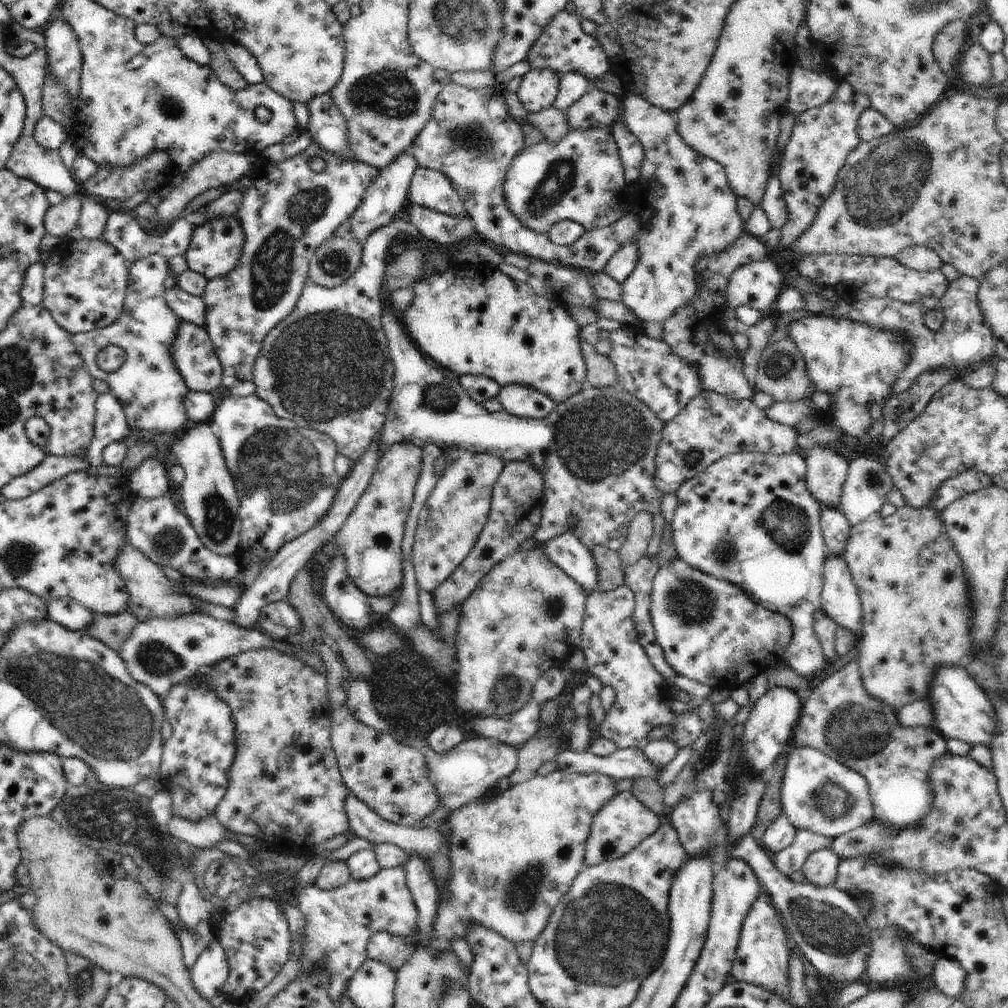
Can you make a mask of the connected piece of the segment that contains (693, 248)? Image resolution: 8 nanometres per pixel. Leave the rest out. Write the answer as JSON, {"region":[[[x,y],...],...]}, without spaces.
{"region":[[[626,93],[623,96],[623,117],[626,128],[628,128],[628,130],[630,130],[630,132],[632,132],[632,134],[638,138],[644,153],[638,184],[640,184],[640,186],[642,186],[642,190],[644,190],[642,203],[645,205],[645,208],[642,210],[642,212],[640,212],[640,214],[643,215],[640,216],[639,234],[635,240],[635,243],[638,244],[638,252],[640,252],[640,256],[638,256],[638,260],[636,260],[636,266],[634,266],[634,270],[632,270],[630,273],[630,276],[628,276],[628,278],[626,278],[626,280],[621,284],[621,301],[622,304],[624,304],[628,310],[631,310],[641,321],[666,322],[666,319],[670,318],[670,316],[672,316],[676,310],[684,308],[688,302],[692,302],[692,300],[698,296],[698,290],[700,290],[700,276],[694,272],[694,268],[696,268],[698,260],[700,260],[700,258],[706,258],[706,256],[710,256],[710,254],[723,252],[724,250],[730,248],[730,244],[732,244],[734,240],[737,240],[737,238],[740,238],[740,235],[746,231],[745,222],[738,214],[736,204],[737,196],[728,186],[728,179],[724,166],[722,166],[720,162],[714,160],[713,158],[700,154],[697,150],[690,148],[690,146],[684,142],[684,139],[678,132],[677,117],[673,112],[665,111],[661,108],[652,106],[652,104],[648,104],[646,100],[640,98],[638,95]]]}

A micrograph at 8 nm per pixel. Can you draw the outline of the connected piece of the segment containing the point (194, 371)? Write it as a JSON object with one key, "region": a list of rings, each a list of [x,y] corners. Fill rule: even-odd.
{"region":[[[180,322],[170,356],[190,391],[210,393],[220,386],[222,365],[205,328]]]}

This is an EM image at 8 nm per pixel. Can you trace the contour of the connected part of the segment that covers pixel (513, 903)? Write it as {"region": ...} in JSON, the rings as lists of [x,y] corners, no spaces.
{"region":[[[557,769],[556,771],[547,774],[546,776],[536,775],[534,778],[527,780],[523,783],[512,784],[506,792],[495,792],[493,796],[482,796],[476,798],[476,800],[470,800],[468,804],[458,808],[456,812],[450,813],[448,816],[448,822],[452,826],[452,834],[450,834],[450,878],[446,882],[446,890],[442,894],[442,898],[438,901],[438,914],[434,918],[434,934],[430,936],[430,940],[426,940],[422,943],[426,948],[432,948],[436,952],[446,952],[451,950],[454,942],[460,939],[466,939],[466,932],[468,932],[468,926],[470,922],[472,924],[482,924],[490,930],[504,936],[513,942],[516,946],[520,943],[528,940],[535,941],[544,928],[548,924],[549,916],[552,914],[554,908],[558,902],[564,898],[565,894],[570,892],[570,888],[574,879],[582,872],[583,862],[586,852],[586,843],[588,836],[590,836],[590,826],[592,826],[592,820],[594,816],[600,812],[600,808],[604,808],[616,794],[617,791],[615,784],[616,778],[610,778],[610,776],[604,776],[604,774],[576,774],[576,772],[566,772],[566,770]]]}

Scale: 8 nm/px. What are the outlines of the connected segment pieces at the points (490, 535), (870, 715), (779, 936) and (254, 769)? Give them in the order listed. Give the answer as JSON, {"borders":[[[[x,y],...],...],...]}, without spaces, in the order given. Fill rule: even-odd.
{"borders":[[[[510,462],[500,473],[498,482],[494,485],[491,509],[482,529],[476,539],[476,544],[470,549],[464,562],[431,593],[437,614],[448,612],[454,606],[461,604],[470,596],[478,583],[501,560],[518,550],[522,542],[533,538],[542,520],[542,490],[544,490],[543,476],[528,462]]],[[[857,656],[842,670],[836,671],[810,691],[806,704],[803,705],[800,718],[791,738],[793,748],[814,748],[844,766],[859,772],[866,778],[872,804],[874,804],[873,818],[882,826],[900,830],[904,826],[918,824],[932,808],[932,788],[930,788],[930,768],[947,751],[947,738],[942,736],[934,727],[917,726],[904,728],[898,722],[894,706],[870,696],[864,688],[862,672],[860,672],[860,658]]],[[[762,893],[753,902],[750,912],[744,919],[736,958],[734,958],[732,970],[730,970],[730,979],[762,987],[762,990],[766,990],[770,994],[778,994],[788,1004],[792,1004],[790,1002],[790,976],[788,976],[790,955],[788,932],[782,926],[781,916],[773,905],[769,893]]],[[[262,648],[242,652],[204,668],[184,680],[184,684],[190,682],[206,684],[206,688],[214,690],[218,698],[228,704],[236,724],[236,758],[230,766],[226,794],[214,812],[222,826],[232,832],[257,838],[268,851],[292,856],[310,855],[314,846],[350,831],[344,808],[349,789],[332,749],[330,726],[314,726],[320,718],[330,718],[333,711],[328,698],[327,675],[316,672],[292,654]]]]}

